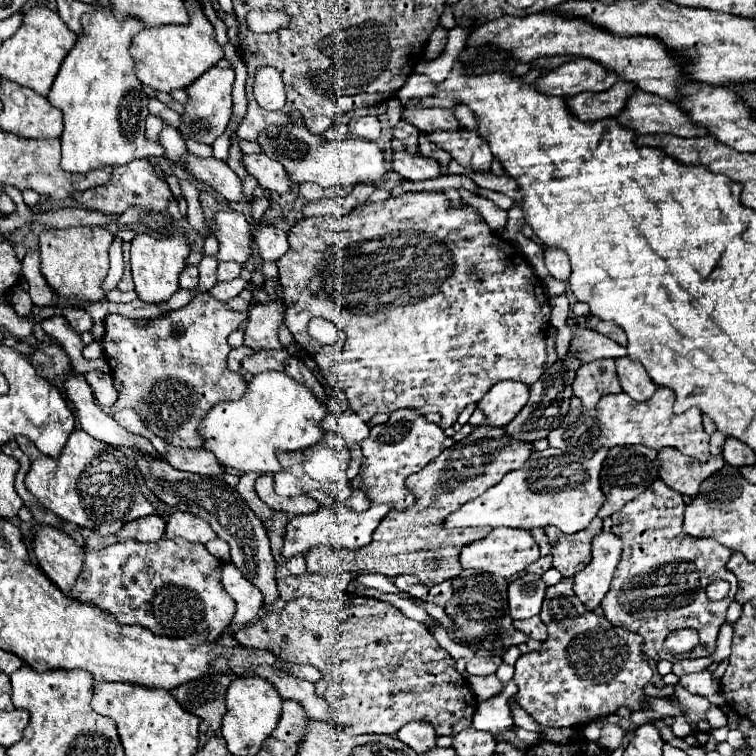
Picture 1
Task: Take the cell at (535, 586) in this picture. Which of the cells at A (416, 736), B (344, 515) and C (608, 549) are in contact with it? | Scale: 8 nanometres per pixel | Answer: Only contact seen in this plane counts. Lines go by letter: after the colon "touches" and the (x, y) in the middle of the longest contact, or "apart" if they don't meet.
A: apart
B: apart
C: apart

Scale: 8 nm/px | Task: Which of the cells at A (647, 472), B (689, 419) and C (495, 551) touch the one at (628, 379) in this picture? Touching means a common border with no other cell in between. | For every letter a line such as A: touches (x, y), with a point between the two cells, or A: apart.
A: apart
B: touches (636, 399)
C: apart

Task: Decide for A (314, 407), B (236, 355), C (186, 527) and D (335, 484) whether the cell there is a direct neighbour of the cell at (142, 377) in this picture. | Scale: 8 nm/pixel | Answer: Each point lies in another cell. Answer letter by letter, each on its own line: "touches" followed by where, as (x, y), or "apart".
A: touches (212, 407)
B: touches (228, 365)
C: apart
D: apart

